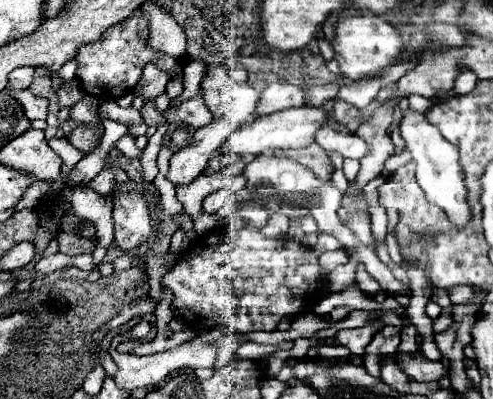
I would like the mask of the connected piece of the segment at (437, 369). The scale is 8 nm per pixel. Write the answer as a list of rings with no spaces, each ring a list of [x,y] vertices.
[[[399,350],[399,364],[405,374],[409,374],[415,380],[441,380],[447,376],[447,366],[443,362],[431,362],[425,356],[407,356]]]

